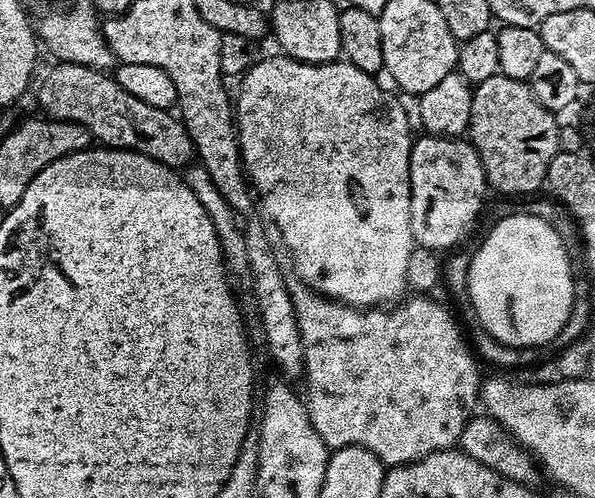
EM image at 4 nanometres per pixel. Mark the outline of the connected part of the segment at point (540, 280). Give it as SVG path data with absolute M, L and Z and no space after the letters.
M521 212L508 214L492 226L492 231L477 245L468 273L468 291L478 320L502 344L507 346L534 346L555 343L558 332L566 324L572 304L578 297L576 282L572 279L573 259L562 244L558 232L537 214Z

